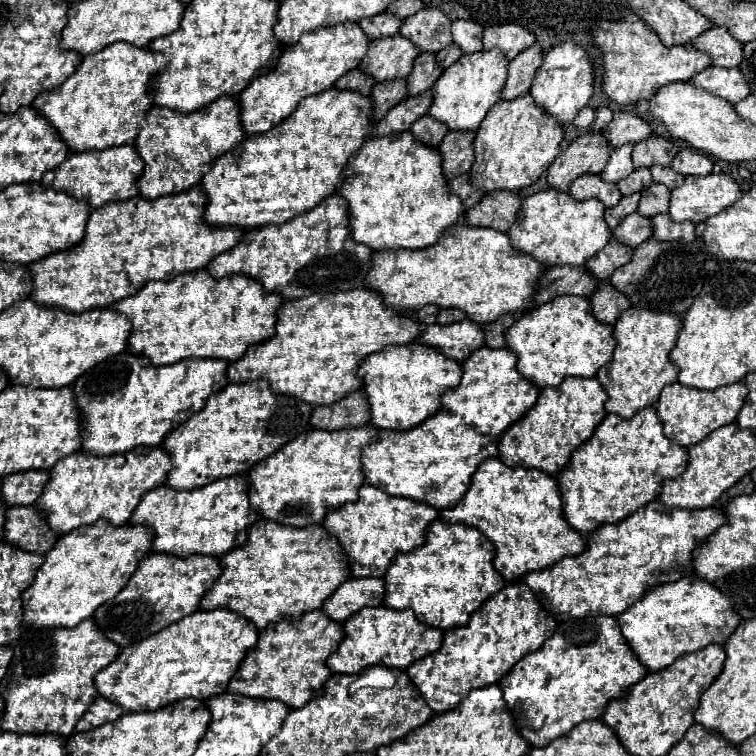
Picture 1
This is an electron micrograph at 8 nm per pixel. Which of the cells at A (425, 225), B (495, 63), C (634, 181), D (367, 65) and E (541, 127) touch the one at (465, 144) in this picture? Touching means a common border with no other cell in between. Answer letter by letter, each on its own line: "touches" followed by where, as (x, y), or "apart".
A: touches (442, 166)
B: touches (462, 130)
C: apart
D: apart
E: touches (474, 151)

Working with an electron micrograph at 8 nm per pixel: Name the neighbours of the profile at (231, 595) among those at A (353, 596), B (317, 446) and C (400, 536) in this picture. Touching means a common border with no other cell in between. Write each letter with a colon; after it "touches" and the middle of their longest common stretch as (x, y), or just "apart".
A: touches (334, 591)
B: touches (290, 525)
C: touches (341, 546)

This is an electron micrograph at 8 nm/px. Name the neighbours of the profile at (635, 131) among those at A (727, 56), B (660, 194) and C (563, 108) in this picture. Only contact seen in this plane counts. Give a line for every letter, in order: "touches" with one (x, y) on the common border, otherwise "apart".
A: apart
B: apart
C: apart

